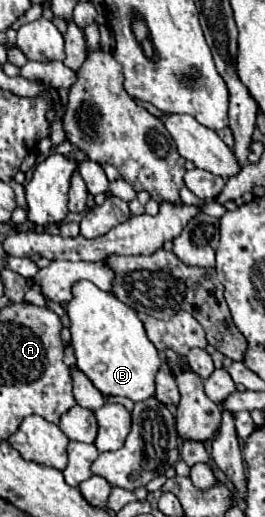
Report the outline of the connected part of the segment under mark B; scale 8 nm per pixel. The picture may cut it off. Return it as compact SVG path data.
M78 282L72 292L74 298L68 304L68 316L78 368L104 398L126 396L132 402L150 398L154 394L154 378L162 360L156 346L148 340L136 312L114 294L96 288L92 282Z

